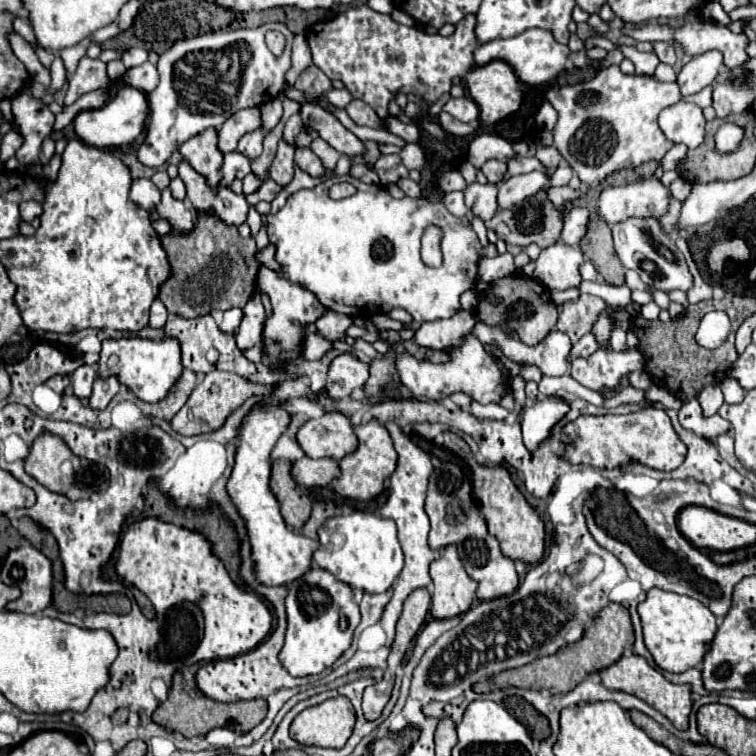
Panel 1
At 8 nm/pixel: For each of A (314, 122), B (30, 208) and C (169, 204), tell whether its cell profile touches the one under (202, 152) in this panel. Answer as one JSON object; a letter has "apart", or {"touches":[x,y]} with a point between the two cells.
{"A":"apart","B":"apart","C":"apart"}

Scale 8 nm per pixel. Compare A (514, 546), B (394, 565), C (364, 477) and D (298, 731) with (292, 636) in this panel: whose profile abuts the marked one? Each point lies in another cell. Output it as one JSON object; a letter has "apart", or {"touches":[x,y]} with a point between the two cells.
{"A":"apart","B":{"touches":[334,577]},"C":"apart","D":"apart"}

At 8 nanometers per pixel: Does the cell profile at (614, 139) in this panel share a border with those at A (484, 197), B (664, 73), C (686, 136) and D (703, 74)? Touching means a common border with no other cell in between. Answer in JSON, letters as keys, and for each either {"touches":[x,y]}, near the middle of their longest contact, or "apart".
{"A":"apart","B":{"touches":[662,81]},"C":{"touches":[658,123]},"D":{"touches":[679,90]}}

